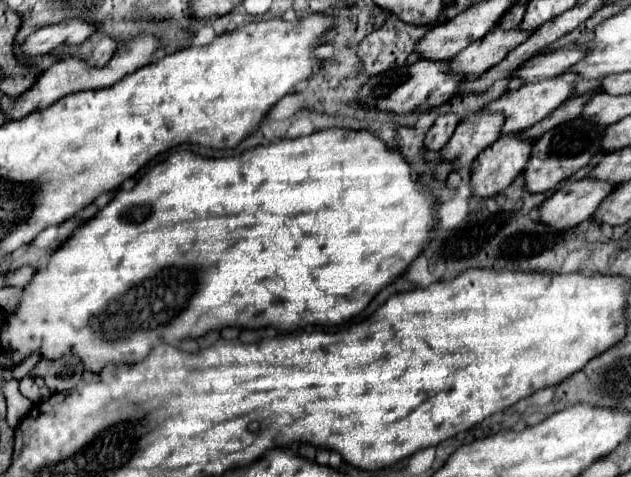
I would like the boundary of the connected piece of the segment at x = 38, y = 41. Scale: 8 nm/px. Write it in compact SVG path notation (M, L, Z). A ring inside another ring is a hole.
M67 20L61 24L51 24L45 28L35 30L21 46L21 52L25 56L43 56L55 52L55 48L69 44L81 44L85 38L89 38L95 32L95 24L85 20Z

